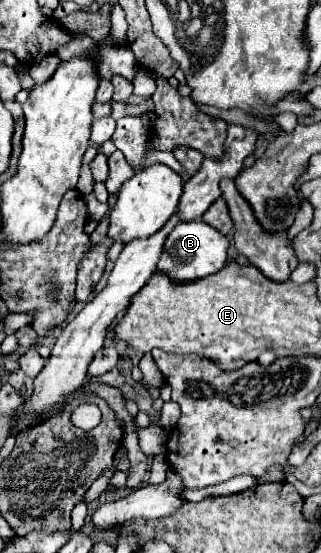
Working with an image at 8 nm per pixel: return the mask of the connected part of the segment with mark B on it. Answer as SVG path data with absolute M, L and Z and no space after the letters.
M205 221L179 223L167 237L161 259L157 263L157 271L167 273L173 281L191 281L217 273L227 263L227 247L229 239L221 235L217 229L211 229Z

